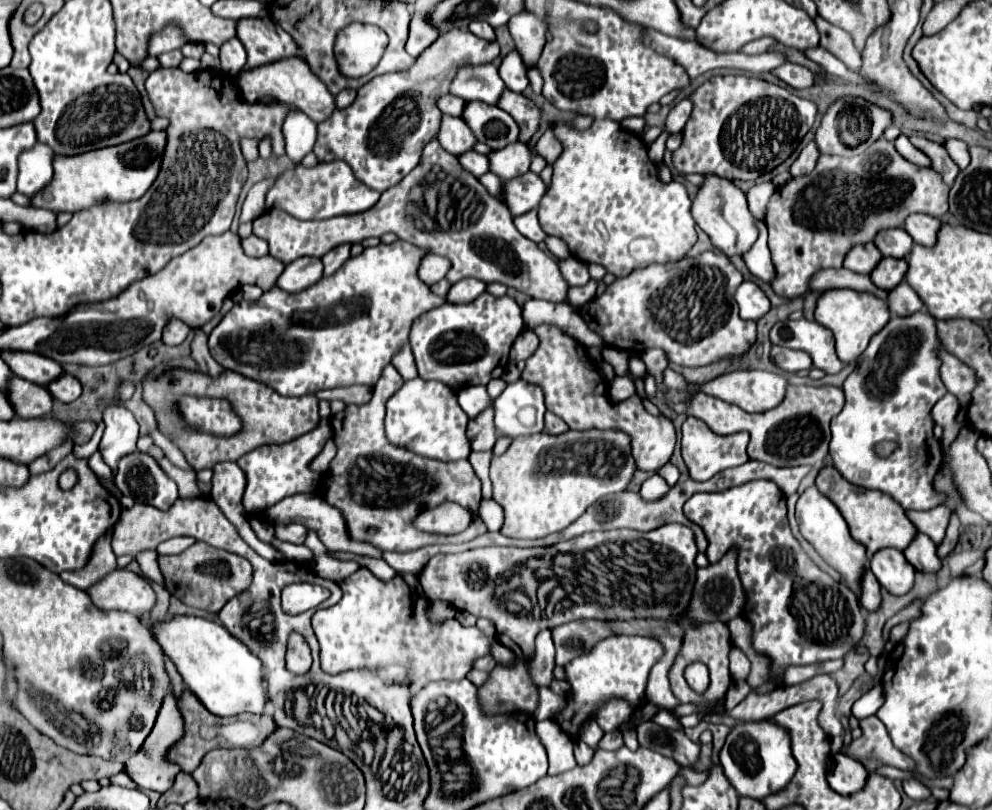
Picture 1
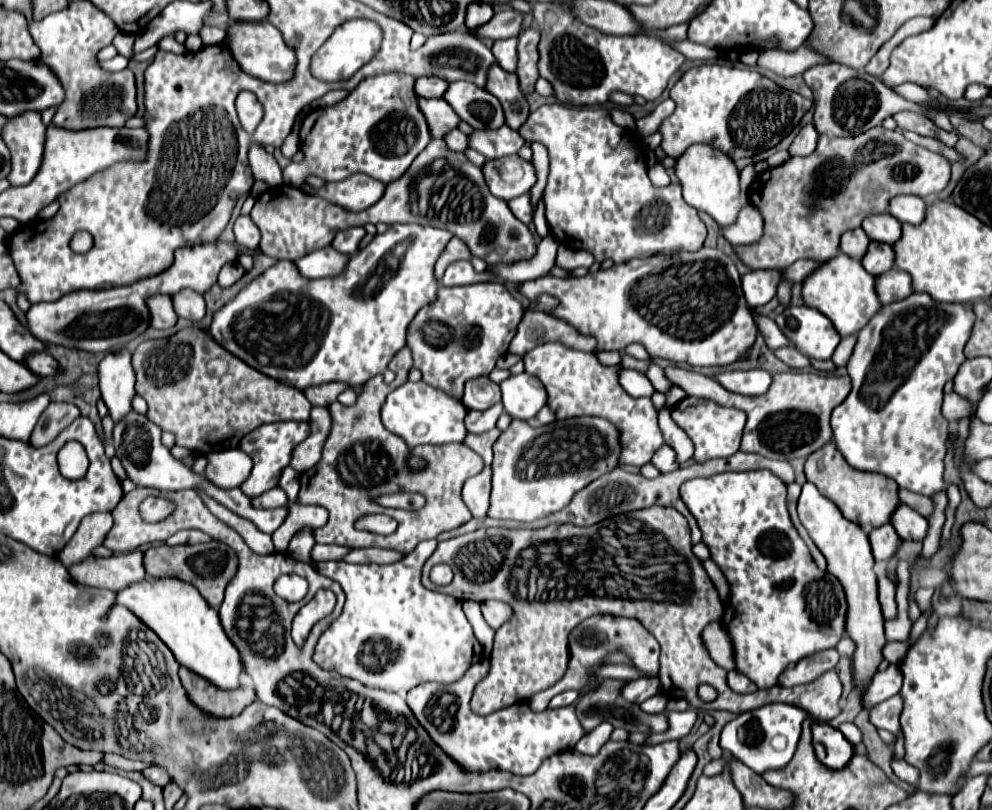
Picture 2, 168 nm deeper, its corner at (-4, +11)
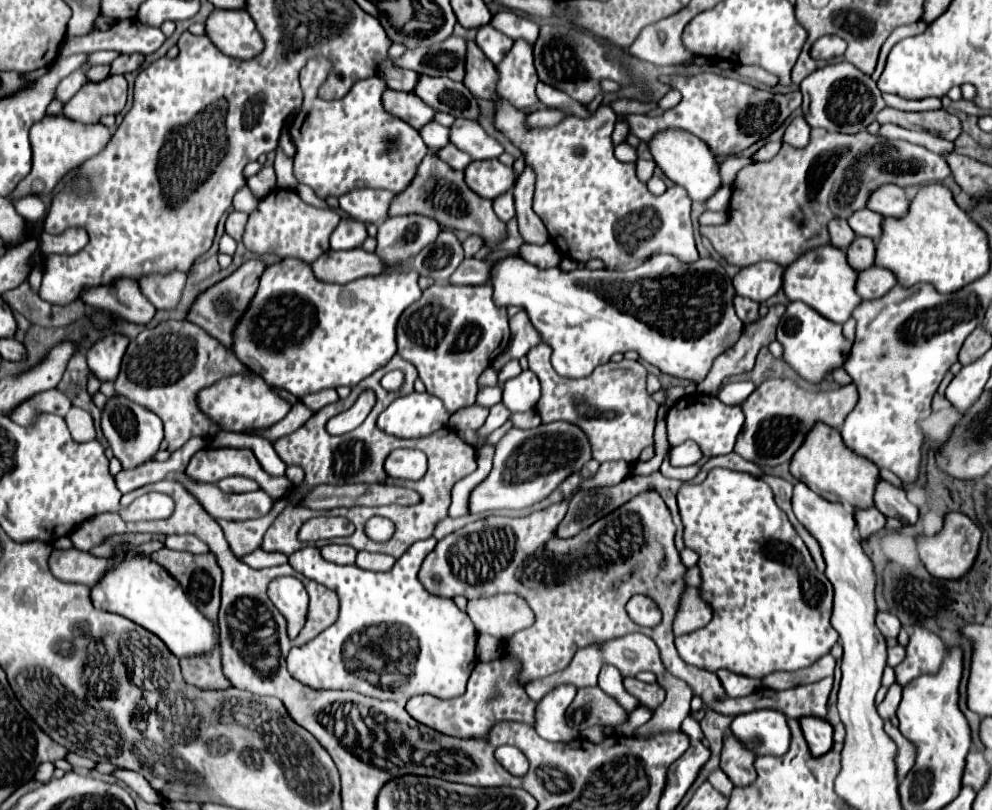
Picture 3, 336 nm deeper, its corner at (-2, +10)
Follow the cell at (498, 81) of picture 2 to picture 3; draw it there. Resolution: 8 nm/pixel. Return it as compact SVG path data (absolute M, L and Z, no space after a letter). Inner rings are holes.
M467 41L467 77L463 79L463 85L467 85L467 89L471 89L475 97L495 99L497 97L495 81L497 81L495 65L483 55L475 41Z

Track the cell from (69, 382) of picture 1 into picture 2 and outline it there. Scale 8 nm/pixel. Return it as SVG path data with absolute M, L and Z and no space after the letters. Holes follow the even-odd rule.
M39 352L27 358L27 368L31 372L37 372L37 376L55 376L57 372L61 372L59 364L53 360L53 356Z

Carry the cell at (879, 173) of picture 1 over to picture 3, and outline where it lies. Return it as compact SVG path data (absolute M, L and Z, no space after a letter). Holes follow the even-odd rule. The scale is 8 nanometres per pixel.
M811 129L811 141L803 149L783 143L771 161L743 167L733 181L727 223L699 227L699 233L711 241L727 263L737 267L749 267L759 259L795 261L807 249L827 245L827 223L835 217L847 219L857 209L863 209L879 185L939 183L949 173L947 161L921 145L889 141L867 131L843 135Z

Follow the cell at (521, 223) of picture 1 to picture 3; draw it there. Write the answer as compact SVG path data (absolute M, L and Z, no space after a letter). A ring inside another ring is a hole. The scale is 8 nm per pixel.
M513 191L503 193L503 197L493 199L493 211L501 221L509 221L515 217L515 201L513 201Z

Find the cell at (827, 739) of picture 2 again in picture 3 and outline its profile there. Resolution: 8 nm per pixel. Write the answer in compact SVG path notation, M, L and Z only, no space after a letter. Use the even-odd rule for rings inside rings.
M803 717L799 719L803 737L809 745L809 751L819 757L823 753L827 753L833 745L833 727L829 725L829 721L819 719L819 717Z

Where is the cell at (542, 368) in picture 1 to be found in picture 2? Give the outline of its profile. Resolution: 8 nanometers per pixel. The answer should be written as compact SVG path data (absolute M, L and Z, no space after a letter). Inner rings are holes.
M555 342L539 344L523 356L523 362L525 370L543 382L547 394L551 396L551 404L547 406L557 412L557 418L565 420L575 416L603 416L621 428L621 464L645 466L665 444L651 398L633 398L619 386L617 374L621 366L603 366L595 354L565 348L565 344Z

